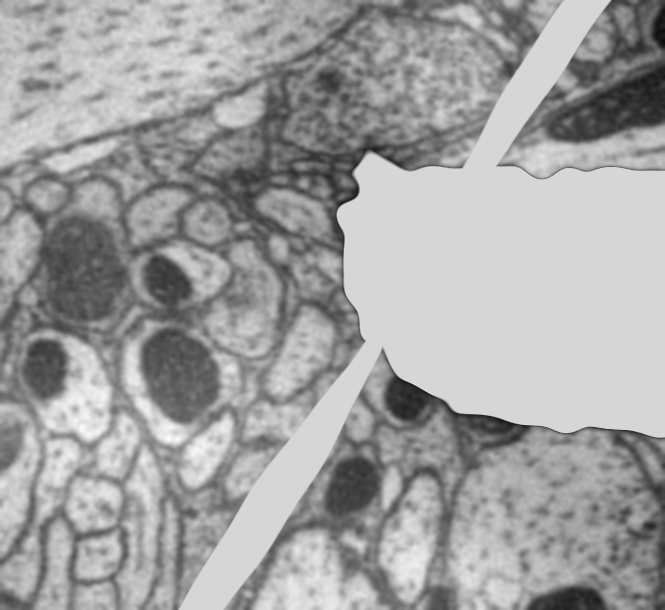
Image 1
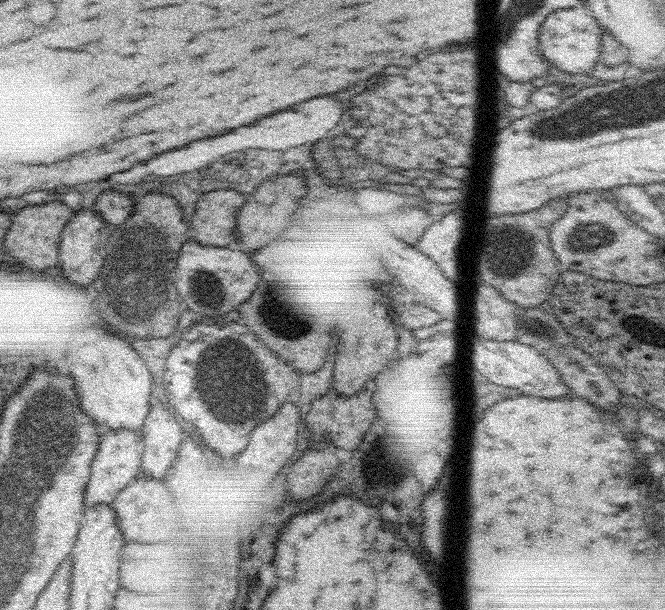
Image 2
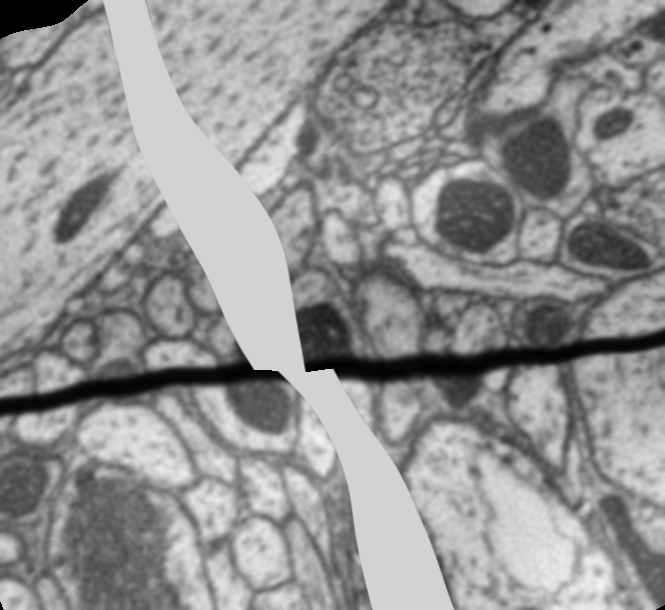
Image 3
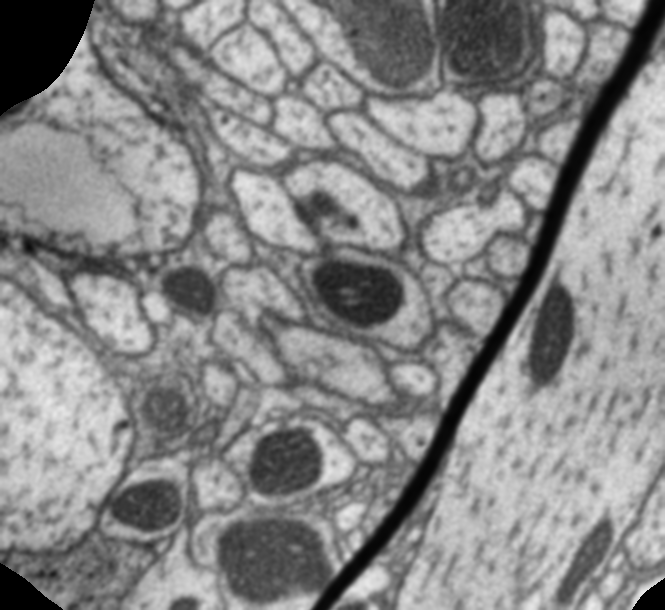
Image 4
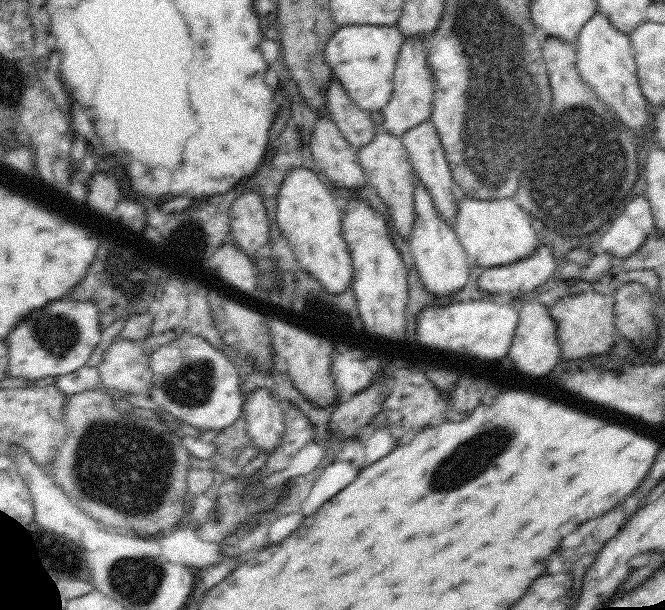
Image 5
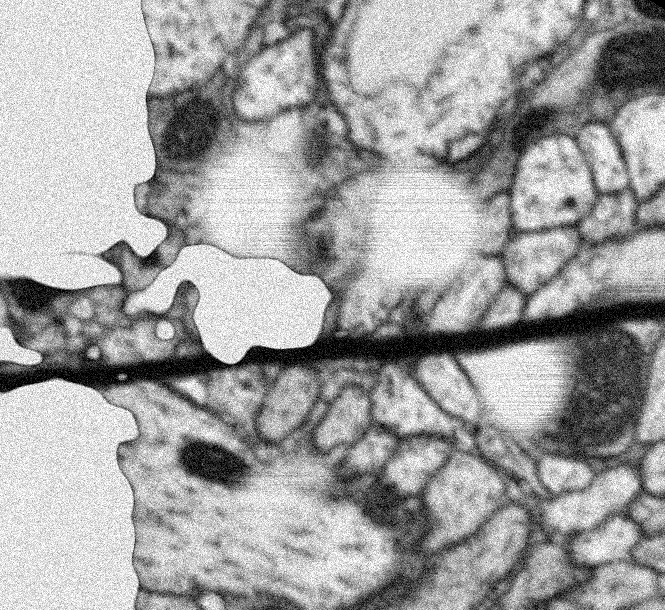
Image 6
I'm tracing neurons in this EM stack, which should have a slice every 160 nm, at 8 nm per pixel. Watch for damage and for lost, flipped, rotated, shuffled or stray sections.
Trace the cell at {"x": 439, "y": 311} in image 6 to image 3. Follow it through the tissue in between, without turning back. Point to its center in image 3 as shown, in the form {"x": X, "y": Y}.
{"x": 261, "y": 482}

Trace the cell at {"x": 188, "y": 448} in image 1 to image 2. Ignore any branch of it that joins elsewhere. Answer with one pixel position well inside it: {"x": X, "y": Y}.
{"x": 271, "y": 444}

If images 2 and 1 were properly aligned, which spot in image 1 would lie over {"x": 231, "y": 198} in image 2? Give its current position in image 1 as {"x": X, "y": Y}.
{"x": 208, "y": 194}

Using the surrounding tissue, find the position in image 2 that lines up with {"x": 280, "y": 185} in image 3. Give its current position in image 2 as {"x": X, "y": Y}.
{"x": 321, "y": 158}

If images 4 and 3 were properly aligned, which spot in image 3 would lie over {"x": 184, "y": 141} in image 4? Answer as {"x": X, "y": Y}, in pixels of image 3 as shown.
{"x": 417, "y": 487}

